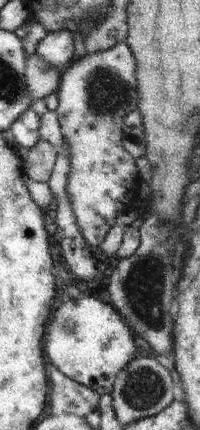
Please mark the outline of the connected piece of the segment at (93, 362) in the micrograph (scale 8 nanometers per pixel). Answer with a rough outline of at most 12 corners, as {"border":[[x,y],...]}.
{"border":[[69,299],[45,324],[49,360],[77,384],[111,394],[135,358],[121,314]]}

